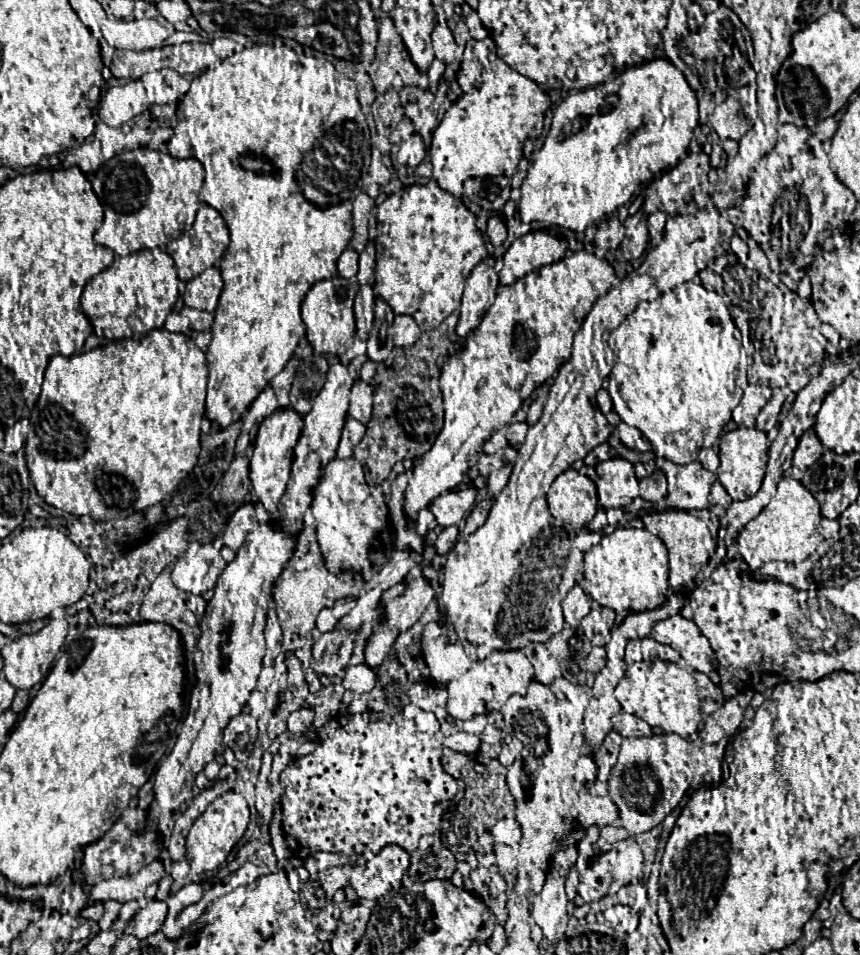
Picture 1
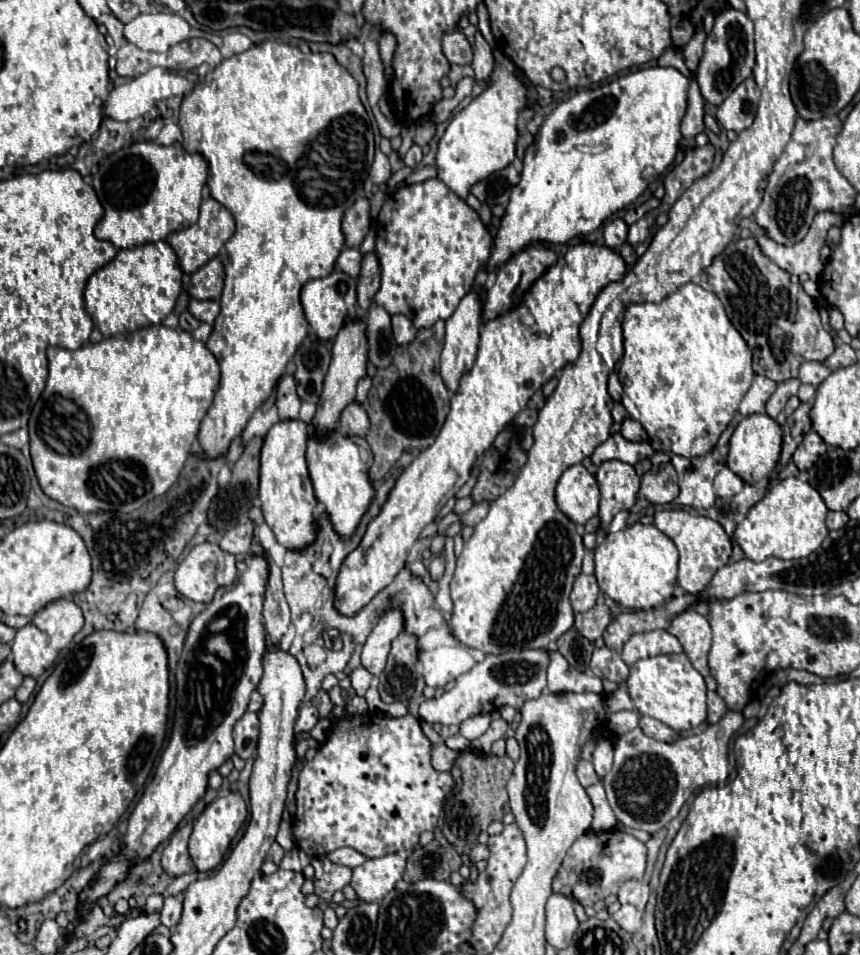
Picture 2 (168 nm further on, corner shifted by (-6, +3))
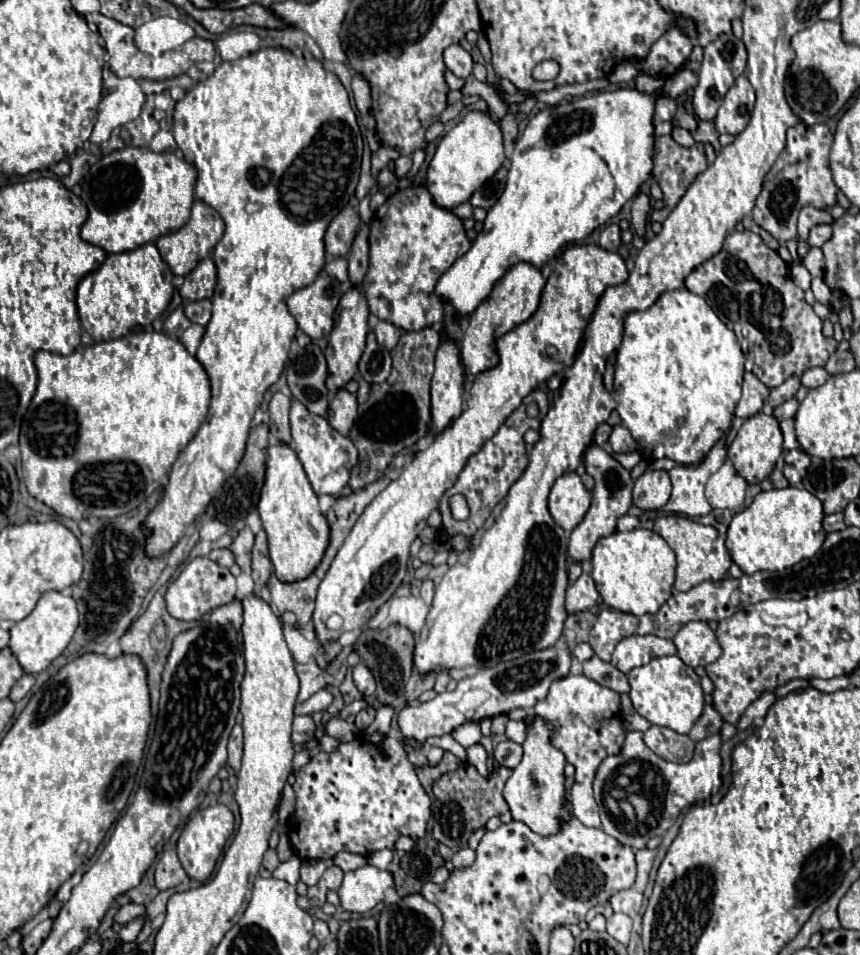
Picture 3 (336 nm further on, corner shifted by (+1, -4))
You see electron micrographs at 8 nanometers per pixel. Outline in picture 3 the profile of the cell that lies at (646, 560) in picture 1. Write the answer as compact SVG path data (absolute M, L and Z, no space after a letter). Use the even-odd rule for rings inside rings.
M633 529L601 537L593 549L593 579L603 601L623 613L655 613L671 597L675 581L675 553L667 541L649 529Z

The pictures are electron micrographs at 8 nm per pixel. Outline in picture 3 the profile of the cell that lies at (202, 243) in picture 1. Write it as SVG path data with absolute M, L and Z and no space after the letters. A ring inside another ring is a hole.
M197 199L193 203L193 211L191 211L189 221L179 231L159 237L155 245L159 247L159 253L163 255L163 261L171 267L171 271L175 275L186 276L195 267L195 263L199 263L199 259L205 259L211 253L211 249L223 237L223 231L225 231L225 223L223 223L221 215L211 205Z

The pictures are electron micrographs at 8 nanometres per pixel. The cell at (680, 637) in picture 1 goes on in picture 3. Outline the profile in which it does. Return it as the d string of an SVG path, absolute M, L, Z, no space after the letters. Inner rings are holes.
M691 621L683 625L675 635L673 643L677 647L677 655L689 667L705 667L717 661L723 653L713 629L703 621Z

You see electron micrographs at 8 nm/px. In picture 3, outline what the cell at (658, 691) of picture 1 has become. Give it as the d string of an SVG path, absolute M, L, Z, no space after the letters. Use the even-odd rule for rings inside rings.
M677 655L655 657L647 665L631 669L627 675L631 685L629 697L633 701L635 711L653 725L663 725L677 733L689 733L693 723L701 717L705 701L699 677L693 667L685 665Z

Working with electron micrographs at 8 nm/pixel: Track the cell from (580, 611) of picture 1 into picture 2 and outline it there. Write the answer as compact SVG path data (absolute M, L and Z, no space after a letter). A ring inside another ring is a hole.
M580 574L578 580L574 582L574 590L570 594L570 602L572 602L572 610L576 614L590 610L596 604L598 598L598 584L594 576L586 576Z

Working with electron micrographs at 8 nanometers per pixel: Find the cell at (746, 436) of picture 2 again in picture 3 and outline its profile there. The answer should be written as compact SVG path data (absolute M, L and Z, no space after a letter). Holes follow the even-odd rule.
M757 413L745 419L743 425L739 427L735 441L729 445L729 459L733 461L739 475L747 479L749 485L761 483L763 479L767 479L777 459L781 457L781 453L783 453L783 435L779 429L779 421L773 415L765 415L765 413Z

